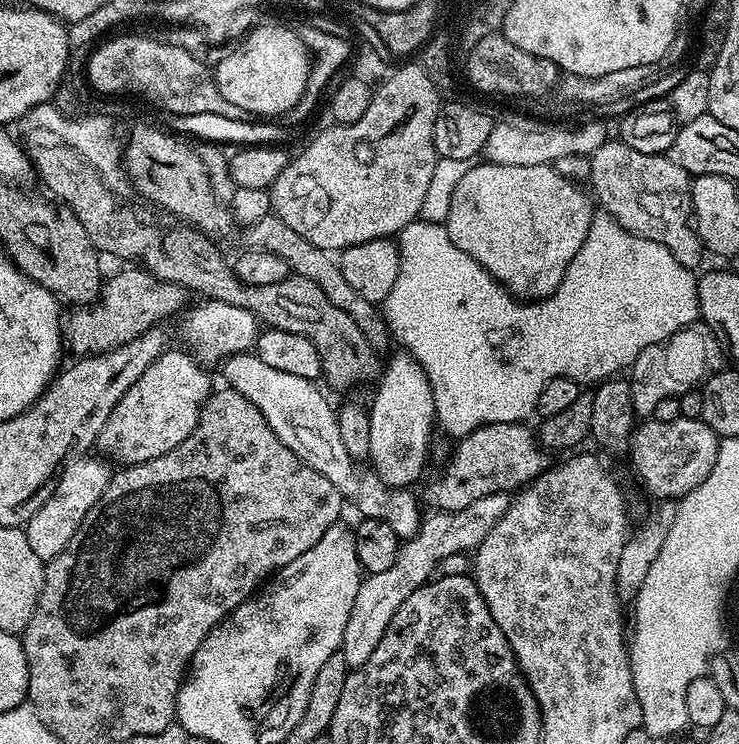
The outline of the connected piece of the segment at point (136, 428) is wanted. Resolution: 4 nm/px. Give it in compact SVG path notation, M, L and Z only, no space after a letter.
M164 351L152 363L150 370L122 394L118 406L114 406L110 418L106 418L98 441L98 448L105 452L101 452L105 457L121 460L119 463L124 466L141 464L174 450L174 446L196 429L200 410L212 395L214 384L208 381L207 374L187 351L172 351Z

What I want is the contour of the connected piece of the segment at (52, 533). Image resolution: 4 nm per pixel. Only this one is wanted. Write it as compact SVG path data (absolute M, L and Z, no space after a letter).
M85 454L78 460L71 460L62 470L58 478L58 486L50 489L46 502L42 502L42 507L36 511L34 518L30 518L24 528L26 538L30 542L34 554L42 561L52 560L74 538L74 530L90 514L90 506L102 498L102 490L112 481L113 469L108 469L109 461L104 458L95 460L92 454Z

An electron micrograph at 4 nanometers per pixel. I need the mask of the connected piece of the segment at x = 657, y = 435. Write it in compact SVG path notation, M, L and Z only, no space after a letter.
M680 415L674 422L658 422L651 418L635 429L630 437L632 468L640 484L656 496L657 501L676 500L708 477L718 458L721 437L702 419L691 420Z

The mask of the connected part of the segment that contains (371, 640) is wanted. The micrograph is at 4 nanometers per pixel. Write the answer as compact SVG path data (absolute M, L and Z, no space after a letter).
M491 492L457 512L437 511L436 516L425 515L420 529L409 540L403 541L398 550L398 558L381 572L367 573L358 586L358 594L354 597L354 606L350 606L350 618L346 621L346 634L342 634L340 653L346 658L349 669L361 668L374 654L378 642L382 642L382 634L386 634L386 626L394 618L398 606L433 579L436 563L448 560L459 552L471 553L479 548L480 543L494 530L494 526L506 514L510 503L509 493Z

